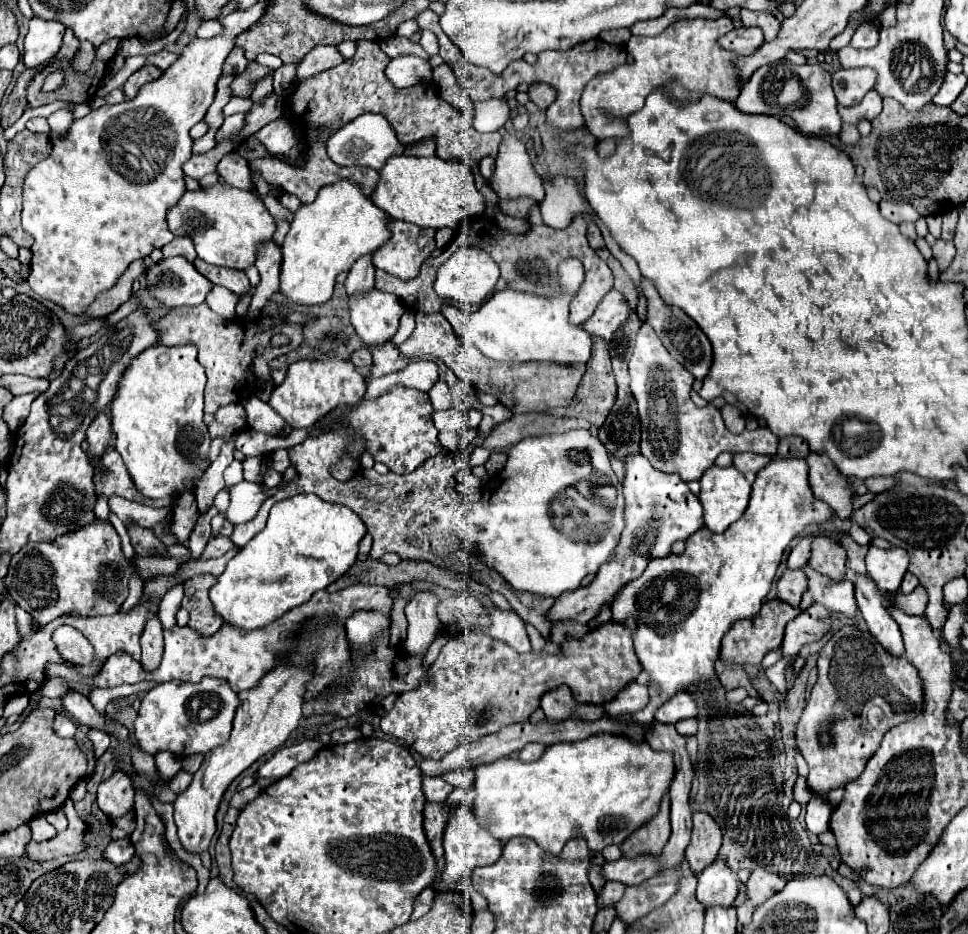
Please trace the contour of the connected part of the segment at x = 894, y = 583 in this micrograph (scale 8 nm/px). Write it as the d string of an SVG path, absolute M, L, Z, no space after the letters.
M869 547L867 573L881 591L891 591L891 593L899 591L903 575L907 573L907 565L909 565L909 553L905 549Z

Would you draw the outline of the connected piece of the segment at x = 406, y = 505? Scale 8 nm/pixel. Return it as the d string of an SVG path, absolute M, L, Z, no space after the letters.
M341 427L335 431L323 431L291 447L289 459L291 459L291 465L297 469L297 477L289 485L285 485L281 491L271 495L251 521L235 527L231 535L235 545L237 547L247 545L247 541L253 539L265 527L269 509L277 501L283 501L299 493L315 493L323 501L347 505L351 511L355 511L361 517L361 521L367 527L367 533L373 537L373 547L369 553L371 559L379 559L383 553L395 551L401 555L401 559L431 561L433 565L445 571L465 573L473 577L477 583L489 587L491 591L501 593L509 601L509 605L523 617L523 621L531 623L543 635L545 641L551 641L553 621L547 617L547 613L553 607L555 599L513 589L493 567L489 567L483 561L483 557L479 557L479 553L465 551L465 547L459 545L455 533L449 531L449 515L453 515L459 505L465 505L465 497L457 491L457 481L455 481L455 463L459 461L461 453L451 453L451 455L439 453L435 457L429 457L413 473L407 473L407 475L397 475L393 471L379 475L373 469L359 467L359 471L349 481L337 481L335 477L331 477L329 469L341 461L341 455L349 455L349 457L355 457L355 461L359 461L364 451L363 437L349 431L347 427Z

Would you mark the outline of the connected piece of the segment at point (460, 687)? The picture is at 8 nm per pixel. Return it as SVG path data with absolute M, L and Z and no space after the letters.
M613 621L595 627L585 635L585 639L568 639L559 644L559 655L543 655L533 651L517 653L509 645L483 633L461 631L445 643L437 661L427 669L429 683L421 683L409 693L401 693L393 709L381 719L381 729L387 735L407 741L423 757L441 759L461 745L479 741L483 735L495 733L513 723L527 721L529 715L539 707L543 693L549 689L565 683L573 689L573 695L579 703L603 705L605 701L613 701L619 691L637 679L639 673L641 665L635 647L631 645L631 627L615 625Z

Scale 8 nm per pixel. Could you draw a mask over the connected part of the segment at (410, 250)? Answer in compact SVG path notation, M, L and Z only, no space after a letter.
M391 221L391 241L373 253L373 265L399 279L413 279L419 275L423 261L435 251L435 229L419 229L407 221Z

